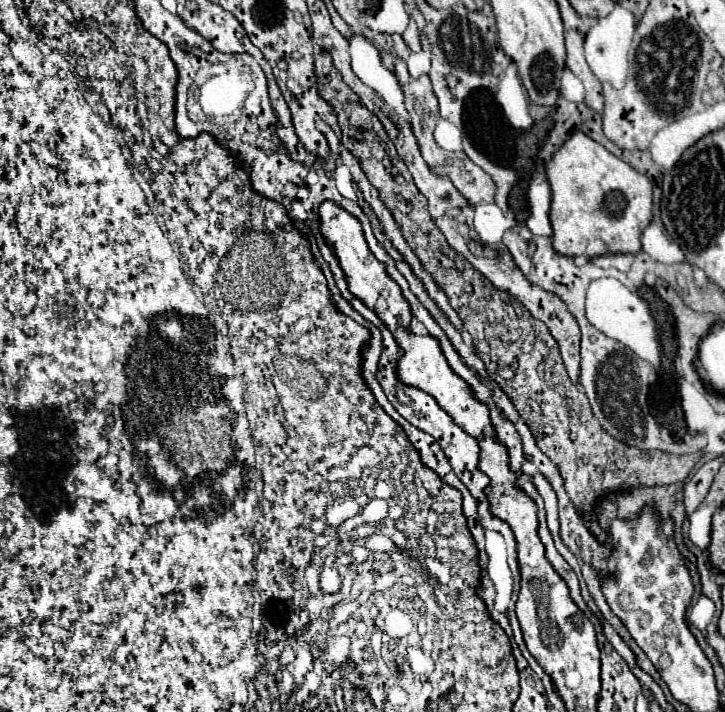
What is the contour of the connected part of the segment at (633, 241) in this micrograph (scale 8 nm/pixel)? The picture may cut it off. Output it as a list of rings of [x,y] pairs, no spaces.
[[[576,131],[546,163],[552,189],[552,247],[566,257],[602,257],[610,253],[640,253],[642,231],[652,219],[652,185],[620,157]]]

